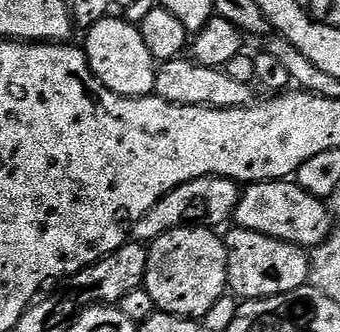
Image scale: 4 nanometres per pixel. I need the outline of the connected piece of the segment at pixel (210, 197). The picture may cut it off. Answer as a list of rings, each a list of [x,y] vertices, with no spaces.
[[[202,176],[196,180],[185,182],[169,194],[165,194],[165,198],[161,198],[157,202],[157,206],[153,206],[153,210],[149,210],[145,214],[145,218],[141,218],[141,222],[137,222],[133,226],[130,239],[149,246],[157,238],[161,238],[161,234],[169,234],[169,230],[188,226],[212,230],[222,229],[222,224],[234,217],[240,195],[240,181],[230,180],[227,176]]]

